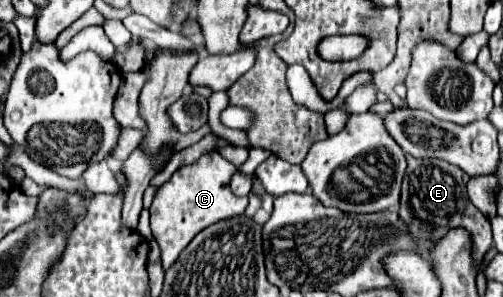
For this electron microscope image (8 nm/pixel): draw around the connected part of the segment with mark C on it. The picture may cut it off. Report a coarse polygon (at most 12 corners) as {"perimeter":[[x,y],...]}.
{"perimeter":[[215,150],[175,170],[151,204],[163,268],[197,232],[245,212]]}

